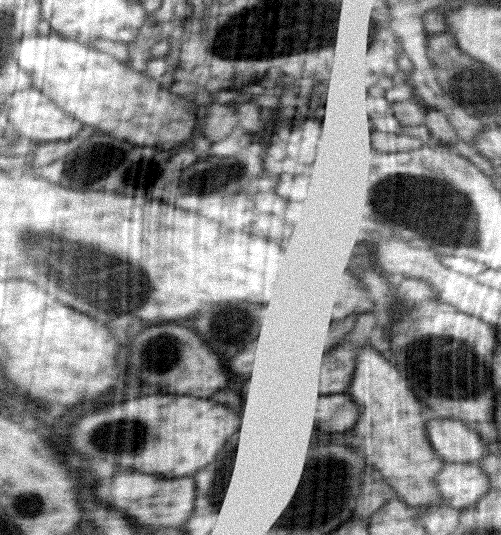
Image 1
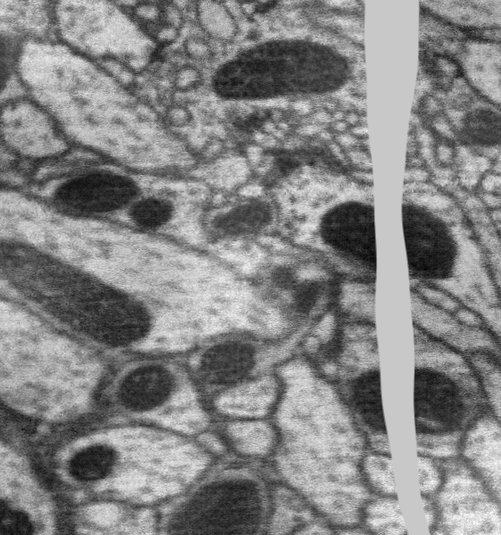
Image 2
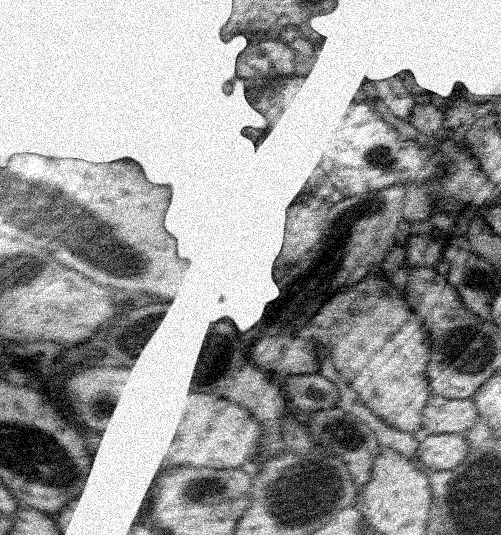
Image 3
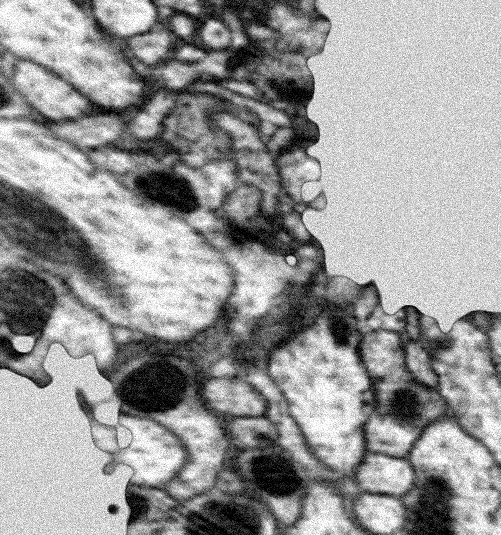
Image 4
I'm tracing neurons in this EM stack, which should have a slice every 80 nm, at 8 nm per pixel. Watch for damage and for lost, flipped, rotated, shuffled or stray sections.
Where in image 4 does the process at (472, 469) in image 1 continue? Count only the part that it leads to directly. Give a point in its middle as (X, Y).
(385, 514)

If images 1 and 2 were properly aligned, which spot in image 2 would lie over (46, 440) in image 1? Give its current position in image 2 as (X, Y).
(34, 465)

